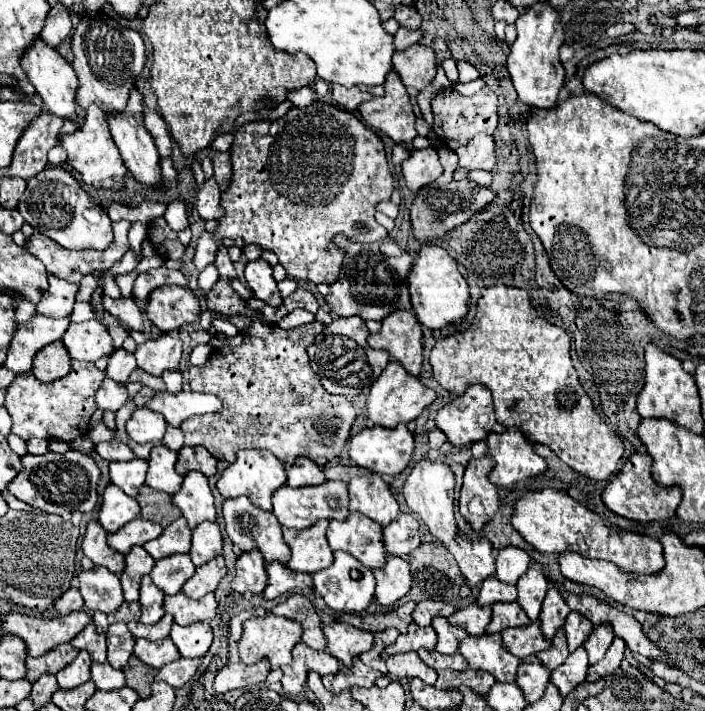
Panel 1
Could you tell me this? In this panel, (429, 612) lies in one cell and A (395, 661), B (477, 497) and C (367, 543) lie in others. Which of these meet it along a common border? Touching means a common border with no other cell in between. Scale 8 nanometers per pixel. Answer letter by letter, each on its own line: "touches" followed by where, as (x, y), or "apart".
A: apart
B: apart
C: apart

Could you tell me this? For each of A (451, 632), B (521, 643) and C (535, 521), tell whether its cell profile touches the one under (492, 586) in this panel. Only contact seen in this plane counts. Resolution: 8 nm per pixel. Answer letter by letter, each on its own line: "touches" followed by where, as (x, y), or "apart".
A: apart
B: apart
C: apart

